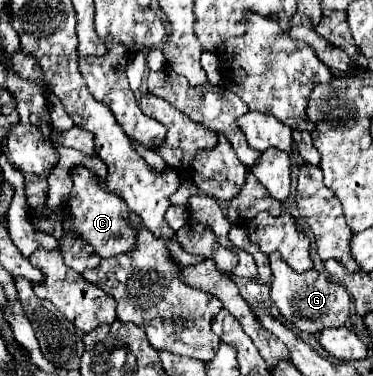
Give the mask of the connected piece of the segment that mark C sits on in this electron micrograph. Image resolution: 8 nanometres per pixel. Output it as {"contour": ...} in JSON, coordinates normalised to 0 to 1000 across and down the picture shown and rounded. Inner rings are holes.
{"contour":[[[206,441],[190,452],[190,473],[196,473],[196,505],[185,516],[185,564],[196,574],[201,612],[255,660],[255,670],[271,686],[346,670],[362,644],[362,612],[346,601],[346,585],[373,590],[367,574],[346,564],[340,543],[319,521],[276,505],[265,468],[249,463],[244,452]]]}

